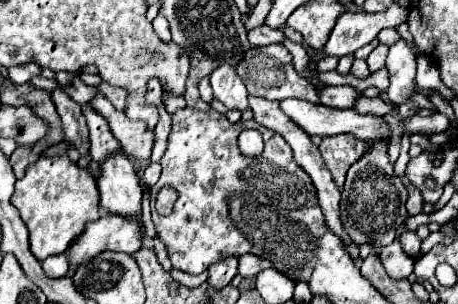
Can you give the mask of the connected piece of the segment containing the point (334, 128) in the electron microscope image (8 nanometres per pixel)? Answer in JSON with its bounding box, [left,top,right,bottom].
[280,98,390,140]

